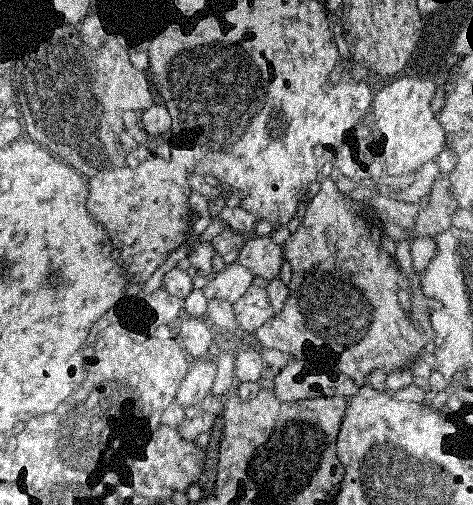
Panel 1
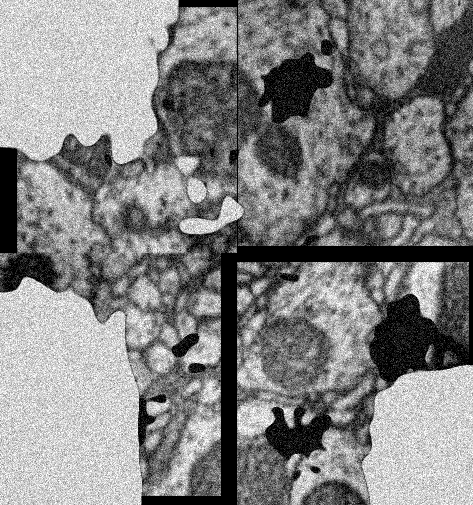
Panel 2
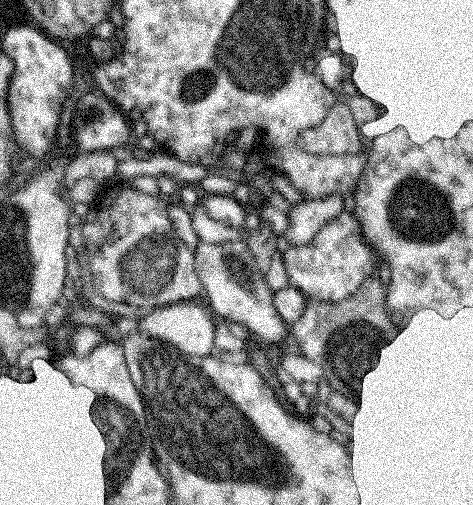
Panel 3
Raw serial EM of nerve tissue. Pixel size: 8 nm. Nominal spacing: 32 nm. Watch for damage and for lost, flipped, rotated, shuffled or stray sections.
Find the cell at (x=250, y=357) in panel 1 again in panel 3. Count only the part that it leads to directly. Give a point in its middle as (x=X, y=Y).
(x=226, y=342)

